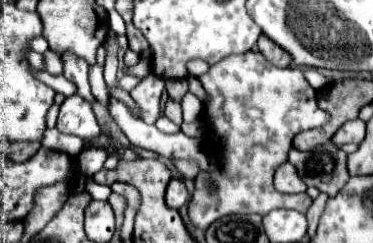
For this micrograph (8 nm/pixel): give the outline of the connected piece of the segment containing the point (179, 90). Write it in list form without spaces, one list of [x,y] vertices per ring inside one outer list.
[[[187,79],[167,81],[167,93],[169,93],[169,97],[173,97],[175,101],[181,101],[181,97],[185,95],[185,91],[187,91]]]

